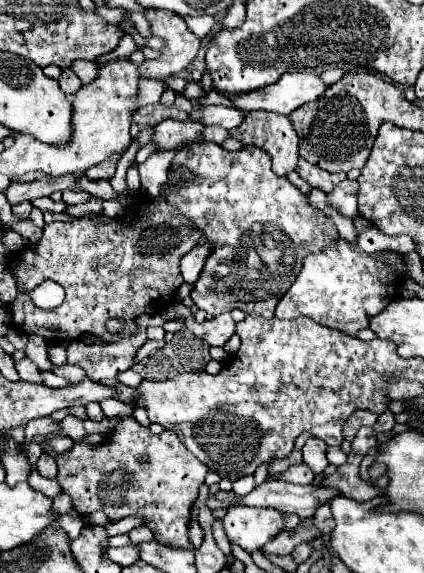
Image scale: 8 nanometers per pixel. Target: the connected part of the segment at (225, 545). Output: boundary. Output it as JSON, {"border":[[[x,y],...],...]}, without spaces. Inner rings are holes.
{"border":[[[214,522],[214,538],[218,547],[225,553],[230,555],[232,553],[230,543],[224,533],[223,523],[222,522]]]}

